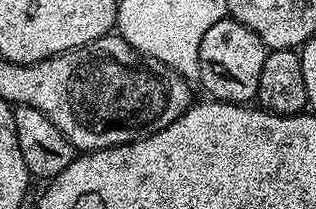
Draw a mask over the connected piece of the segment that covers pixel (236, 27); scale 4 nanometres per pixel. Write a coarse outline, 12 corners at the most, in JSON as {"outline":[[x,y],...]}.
{"outline":[[226,17],[203,33],[199,83],[223,103],[256,100],[267,54]]}

